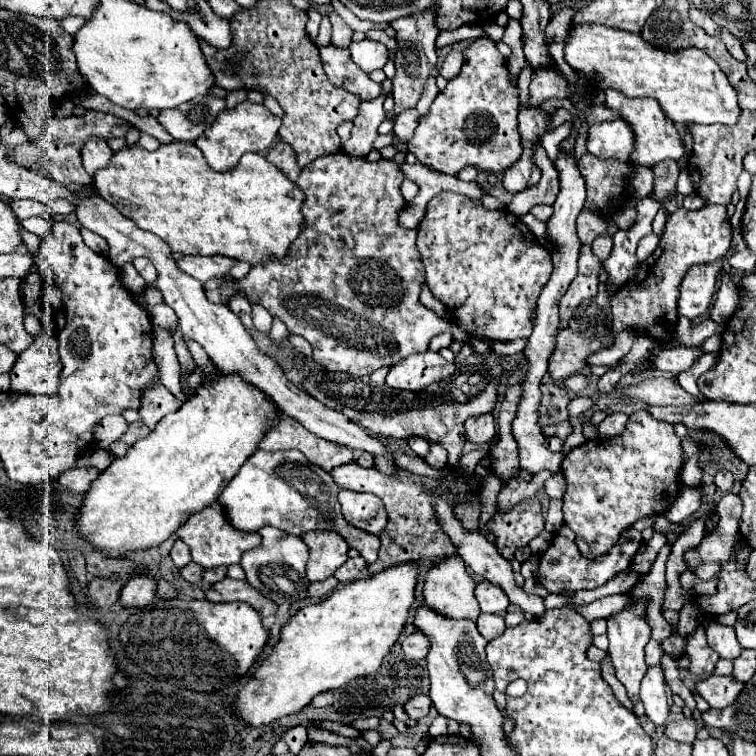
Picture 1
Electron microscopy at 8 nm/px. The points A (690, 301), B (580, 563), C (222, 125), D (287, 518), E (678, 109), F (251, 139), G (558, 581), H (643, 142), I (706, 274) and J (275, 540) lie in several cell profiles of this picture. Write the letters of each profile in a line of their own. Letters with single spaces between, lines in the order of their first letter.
A I
B G
C F
D
E
H
J

